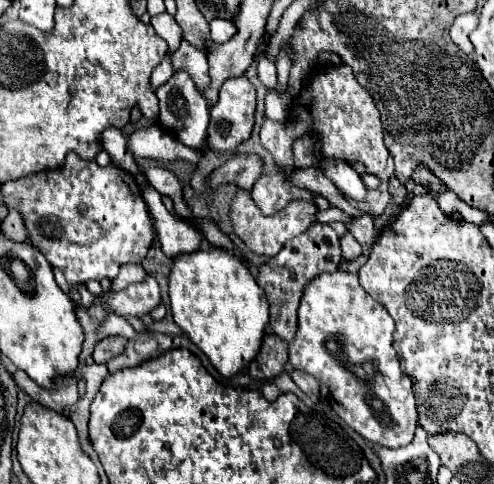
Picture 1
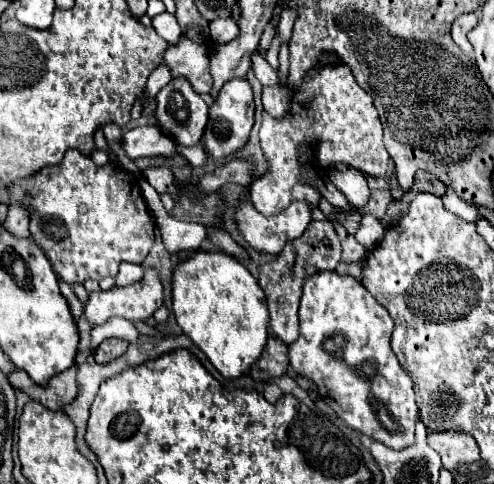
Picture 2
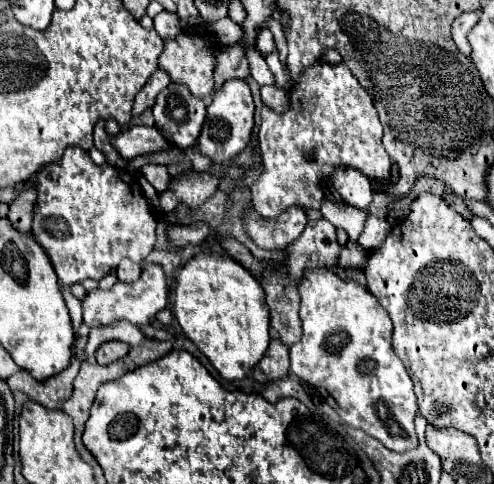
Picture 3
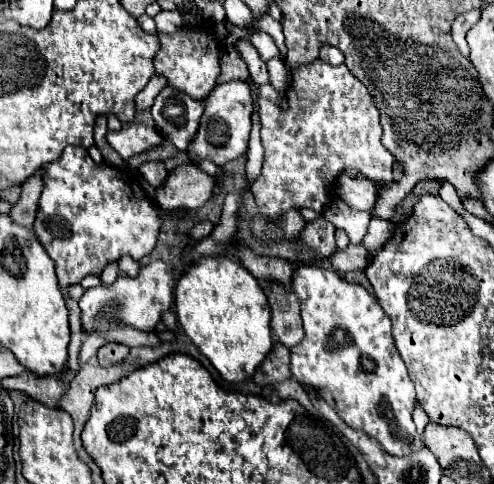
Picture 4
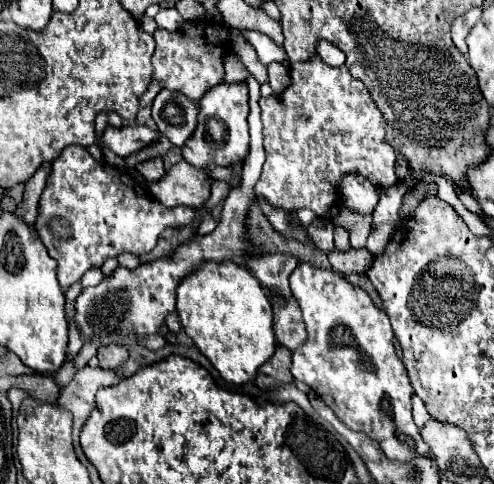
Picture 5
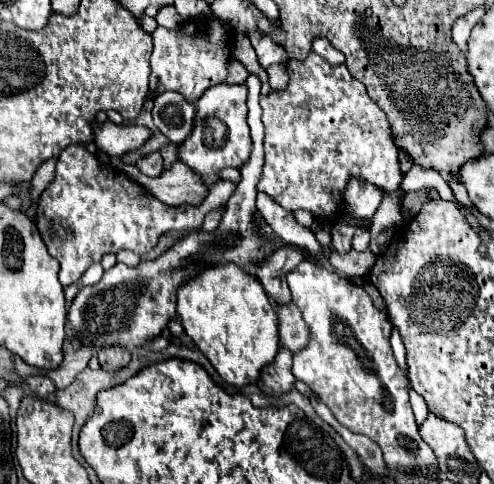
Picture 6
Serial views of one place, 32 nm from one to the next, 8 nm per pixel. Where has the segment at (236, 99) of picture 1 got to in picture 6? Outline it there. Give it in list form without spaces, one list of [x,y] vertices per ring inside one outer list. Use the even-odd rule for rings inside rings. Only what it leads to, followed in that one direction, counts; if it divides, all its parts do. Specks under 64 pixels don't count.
[[[216,84],[208,88],[196,102],[192,134],[182,144],[178,144],[178,160],[188,164],[202,178],[202,184],[208,188],[220,180],[218,172],[224,170],[224,166],[242,168],[250,158],[252,138],[246,122],[248,116],[246,96],[248,96],[246,84],[240,86]]]

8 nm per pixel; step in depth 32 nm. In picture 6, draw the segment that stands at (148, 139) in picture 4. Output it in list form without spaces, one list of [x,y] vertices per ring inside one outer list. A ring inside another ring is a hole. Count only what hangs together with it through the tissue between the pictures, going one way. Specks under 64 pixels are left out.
[[[110,120],[104,124],[92,122],[92,132],[96,148],[108,156],[122,156],[130,150],[140,148],[146,138],[150,138],[150,130],[146,126],[118,126]]]

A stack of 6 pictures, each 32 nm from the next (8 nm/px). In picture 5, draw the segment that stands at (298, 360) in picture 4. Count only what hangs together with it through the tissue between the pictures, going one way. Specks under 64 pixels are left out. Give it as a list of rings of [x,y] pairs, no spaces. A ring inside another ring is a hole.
[[[300,262],[298,268],[290,274],[292,296],[300,304],[304,324],[308,330],[308,340],[292,352],[292,374],[294,380],[308,384],[324,402],[332,408],[340,422],[344,422],[350,430],[362,432],[368,438],[376,440],[386,454],[388,460],[416,460],[420,456],[428,456],[430,448],[420,438],[418,428],[412,418],[410,398],[414,388],[406,376],[404,364],[396,358],[392,346],[392,326],[384,310],[378,310],[372,298],[358,286],[352,286],[346,278],[336,274],[334,270],[322,270],[308,262]]]

